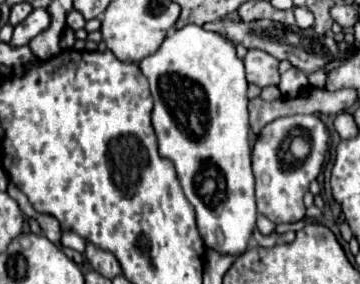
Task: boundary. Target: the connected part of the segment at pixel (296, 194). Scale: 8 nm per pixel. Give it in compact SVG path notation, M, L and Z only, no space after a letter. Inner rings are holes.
M295 114L269 122L261 130L251 152L251 164L257 182L257 212L267 216L275 224L301 220L305 216L303 196L309 190L309 184L321 174L327 150L329 150L327 126L315 114L305 116ZM297 136L301 136L311 146L311 152L305 160L297 160L291 154L291 140Z

